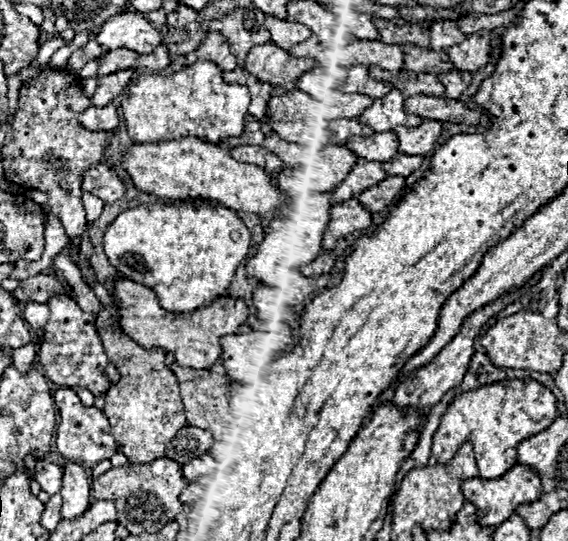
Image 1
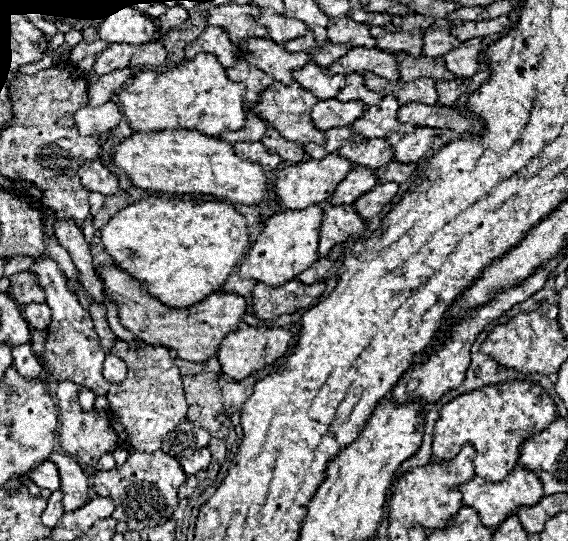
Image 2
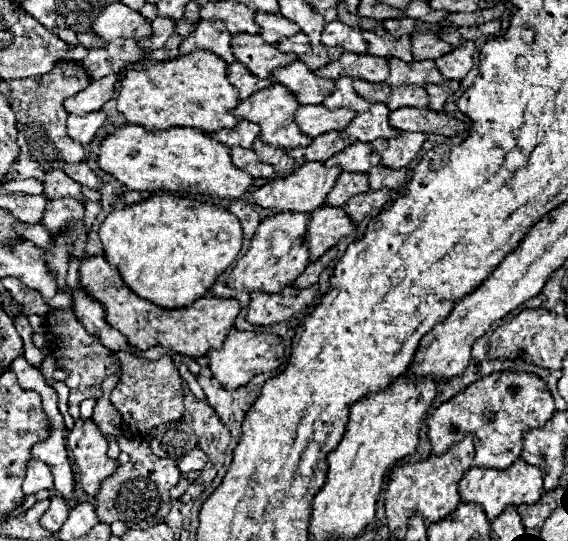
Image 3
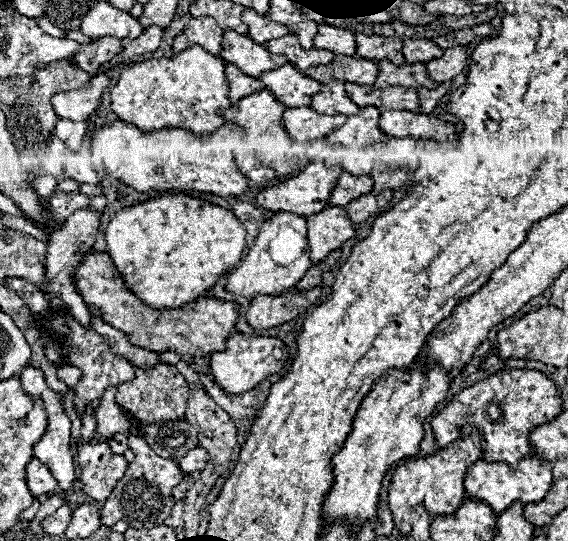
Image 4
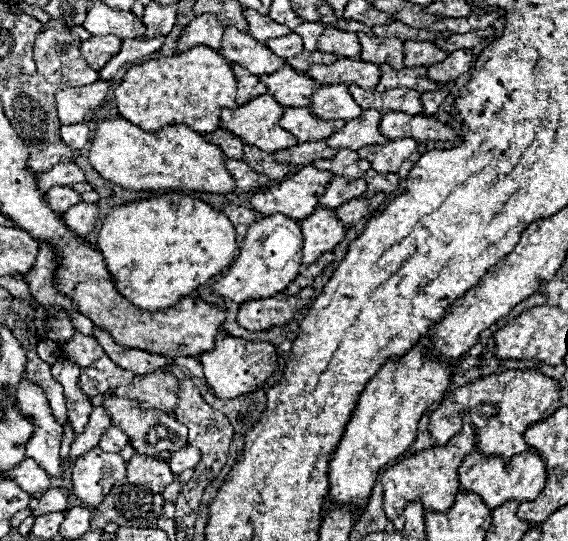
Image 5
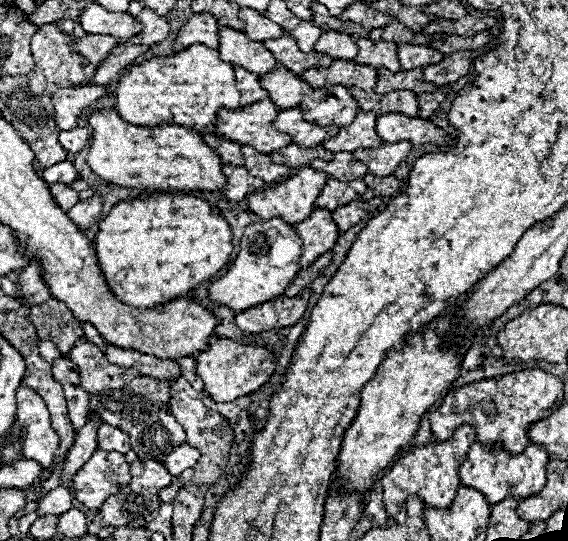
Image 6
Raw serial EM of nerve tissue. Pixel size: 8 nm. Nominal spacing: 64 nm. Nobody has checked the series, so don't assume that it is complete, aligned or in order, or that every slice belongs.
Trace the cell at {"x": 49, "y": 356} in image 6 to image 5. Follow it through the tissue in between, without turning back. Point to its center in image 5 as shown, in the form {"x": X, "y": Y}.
{"x": 49, "y": 351}

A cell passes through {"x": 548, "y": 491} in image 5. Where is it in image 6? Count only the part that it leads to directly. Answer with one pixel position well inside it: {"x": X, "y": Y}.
{"x": 566, "y": 484}

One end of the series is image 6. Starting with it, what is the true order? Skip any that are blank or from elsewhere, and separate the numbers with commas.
6, 5, 4, 3, 2, 1

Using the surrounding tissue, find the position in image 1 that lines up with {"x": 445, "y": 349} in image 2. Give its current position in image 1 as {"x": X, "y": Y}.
{"x": 447, "y": 344}

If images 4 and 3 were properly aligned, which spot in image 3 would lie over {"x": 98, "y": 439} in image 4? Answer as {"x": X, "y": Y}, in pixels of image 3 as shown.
{"x": 92, "y": 439}

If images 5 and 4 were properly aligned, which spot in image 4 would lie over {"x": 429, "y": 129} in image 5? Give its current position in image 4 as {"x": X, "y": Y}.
{"x": 423, "y": 130}

